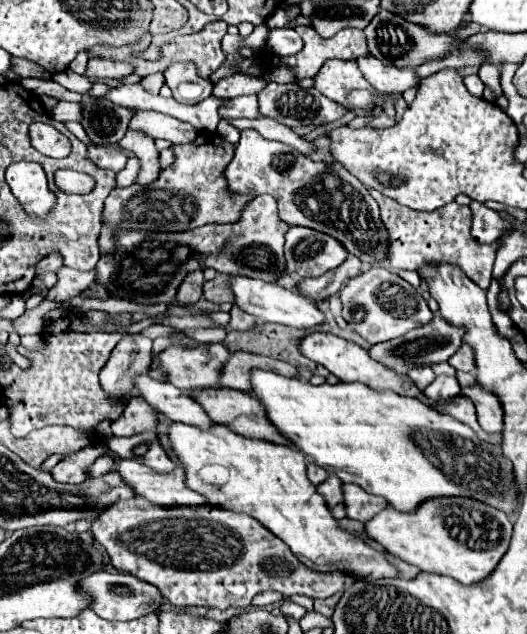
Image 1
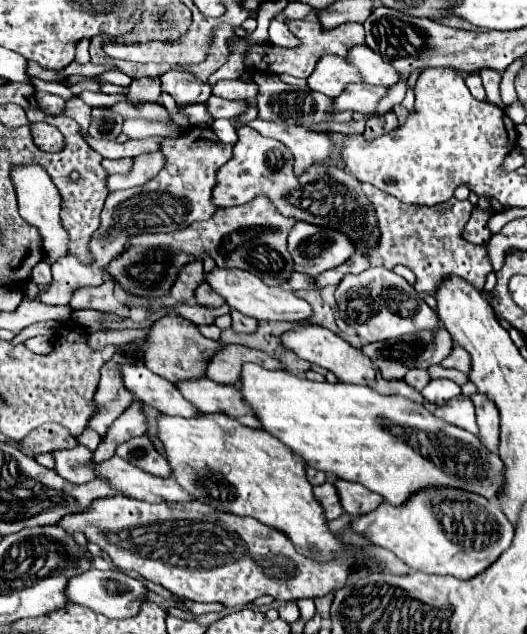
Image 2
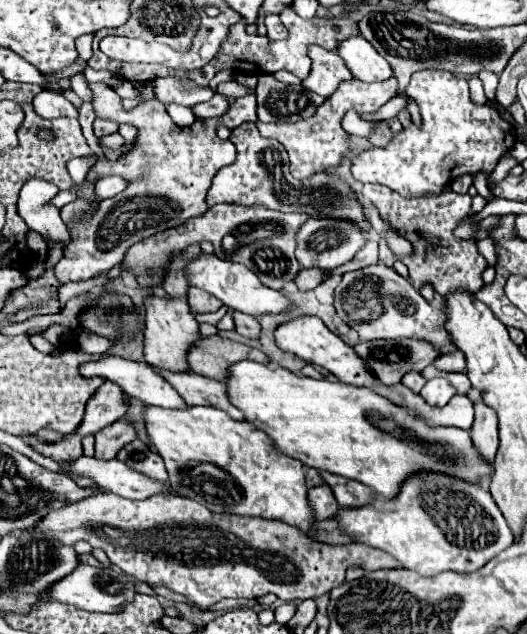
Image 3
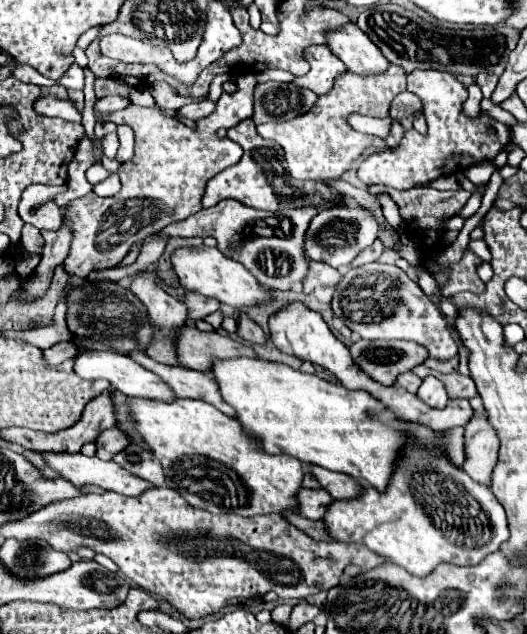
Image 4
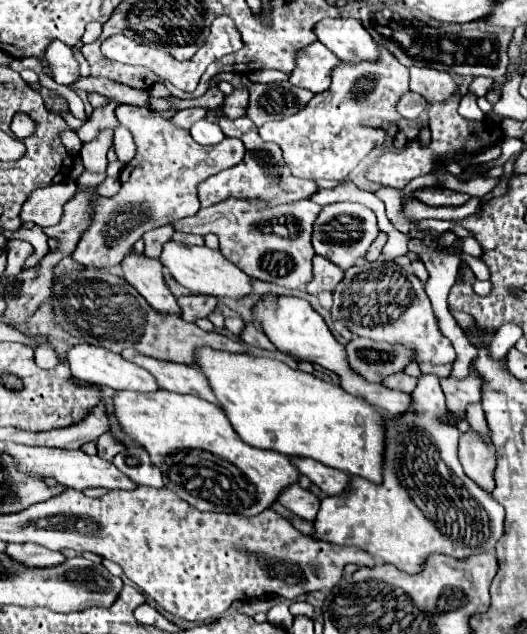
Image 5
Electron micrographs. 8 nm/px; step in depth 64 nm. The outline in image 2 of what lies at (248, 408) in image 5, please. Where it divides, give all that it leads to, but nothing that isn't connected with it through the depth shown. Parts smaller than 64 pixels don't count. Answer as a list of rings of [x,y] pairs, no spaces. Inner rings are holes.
[[[246,362],[240,372],[238,390],[244,404],[254,410],[262,428],[276,436],[294,454],[302,456],[306,466],[322,470],[342,480],[360,482],[368,490],[380,494],[390,504],[398,506],[420,488],[428,486],[454,486],[482,494],[488,500],[496,500],[502,482],[502,468],[498,452],[488,452],[480,446],[480,440],[448,422],[434,418],[424,406],[406,400],[402,396],[382,396],[368,386],[344,384],[344,382],[312,382],[298,378],[286,370],[266,370],[258,364]]]

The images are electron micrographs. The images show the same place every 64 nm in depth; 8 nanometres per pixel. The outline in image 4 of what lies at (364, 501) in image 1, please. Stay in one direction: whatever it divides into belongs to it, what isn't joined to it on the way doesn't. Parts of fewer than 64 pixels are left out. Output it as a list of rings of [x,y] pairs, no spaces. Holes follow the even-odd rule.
[[[308,466],[310,474],[320,482],[320,486],[334,496],[334,500],[350,500],[360,494],[360,484],[352,476],[344,476],[320,466]]]

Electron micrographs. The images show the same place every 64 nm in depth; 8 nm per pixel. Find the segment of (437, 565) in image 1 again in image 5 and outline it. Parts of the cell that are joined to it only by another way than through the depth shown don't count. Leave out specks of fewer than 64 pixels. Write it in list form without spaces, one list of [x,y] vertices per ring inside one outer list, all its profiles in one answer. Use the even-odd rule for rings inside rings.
[[[420,376],[418,386],[410,396],[412,412],[384,420],[386,440],[382,454],[382,482],[372,484],[370,480],[352,476],[348,492],[322,498],[318,516],[314,520],[314,540],[364,548],[376,562],[388,562],[398,570],[412,574],[420,572],[424,558],[434,552],[466,558],[492,550],[504,532],[504,508],[464,474],[462,464],[456,456],[460,430],[446,420],[448,410],[438,378]]]

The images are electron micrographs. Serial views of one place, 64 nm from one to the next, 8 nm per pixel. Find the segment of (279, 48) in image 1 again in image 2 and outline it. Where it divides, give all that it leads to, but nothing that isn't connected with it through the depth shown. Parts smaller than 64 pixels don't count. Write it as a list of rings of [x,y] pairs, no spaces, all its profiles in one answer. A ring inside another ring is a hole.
[[[272,20],[270,22],[270,42],[276,44],[276,46],[288,46],[288,48],[298,44],[298,40],[288,30],[288,26],[282,24],[282,22],[278,22],[278,20]]]

